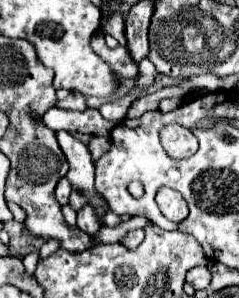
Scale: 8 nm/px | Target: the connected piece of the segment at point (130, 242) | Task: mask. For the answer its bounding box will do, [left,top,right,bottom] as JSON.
[122,228,144,250]

